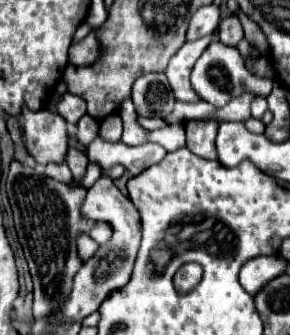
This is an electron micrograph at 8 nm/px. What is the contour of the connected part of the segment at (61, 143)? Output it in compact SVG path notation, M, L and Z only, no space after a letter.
M24 108L22 118L26 148L36 158L36 162L64 162L68 152L68 128L62 116L48 108L38 112Z

